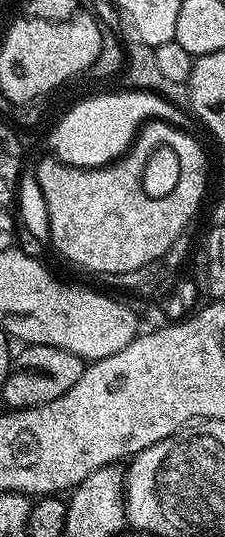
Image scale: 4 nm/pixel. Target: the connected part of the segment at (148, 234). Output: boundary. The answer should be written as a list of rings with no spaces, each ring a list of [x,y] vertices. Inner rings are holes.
[[[167,119],[143,122],[127,152],[109,165],[98,167],[66,165],[58,157],[47,155],[39,166],[34,166],[33,172],[39,181],[41,191],[45,191],[45,203],[49,207],[50,244],[56,245],[73,264],[100,275],[137,271],[137,267],[145,267],[145,263],[153,263],[153,259],[165,255],[165,251],[173,247],[174,241],[188,232],[187,224],[190,223],[191,216],[198,211],[199,204],[207,193],[207,153],[193,134],[171,124],[175,123]],[[163,146],[171,148],[176,153],[181,175],[177,187],[174,187],[169,195],[155,199],[150,198],[142,190],[142,171],[145,169],[146,160]]]

